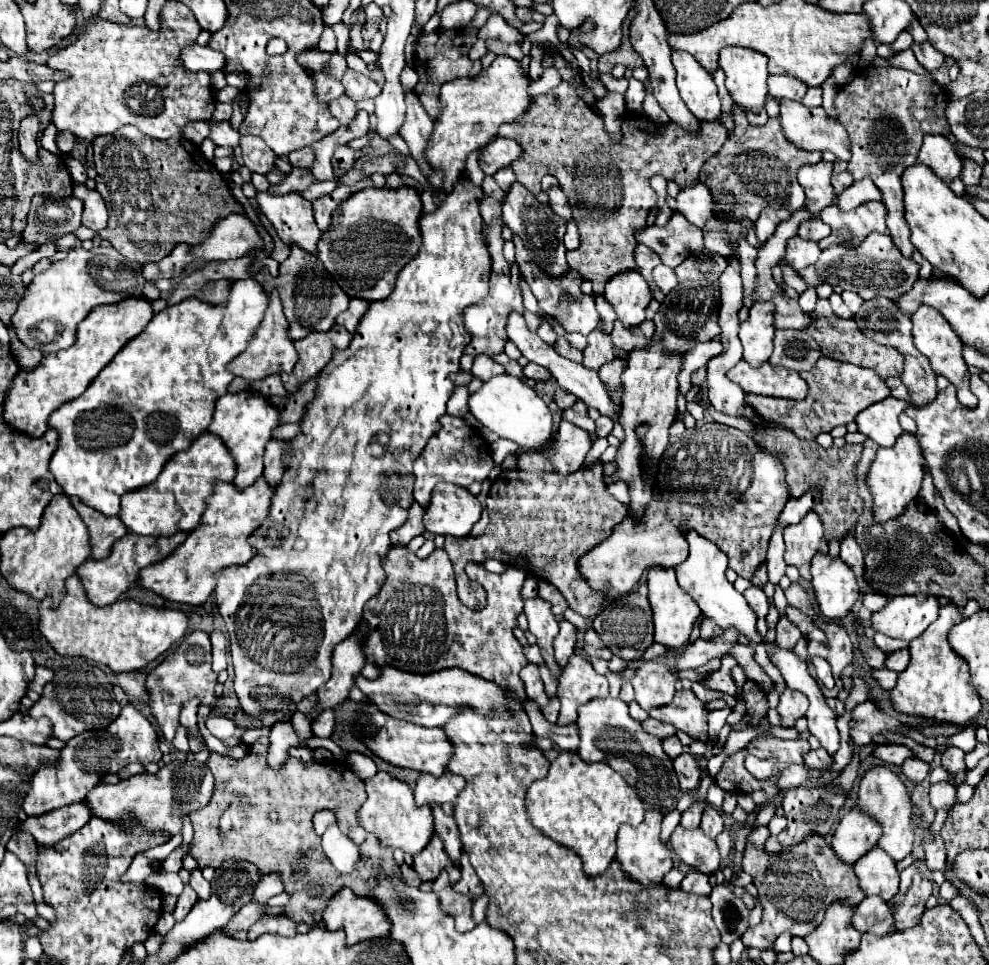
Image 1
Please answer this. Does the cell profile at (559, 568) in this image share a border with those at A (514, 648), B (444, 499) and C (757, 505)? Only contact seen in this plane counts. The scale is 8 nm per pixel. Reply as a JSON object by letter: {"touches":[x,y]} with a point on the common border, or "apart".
{"A":{"touches":[469,578]},"B":{"touches":[457,537]},"C":{"touches":[589,552]}}

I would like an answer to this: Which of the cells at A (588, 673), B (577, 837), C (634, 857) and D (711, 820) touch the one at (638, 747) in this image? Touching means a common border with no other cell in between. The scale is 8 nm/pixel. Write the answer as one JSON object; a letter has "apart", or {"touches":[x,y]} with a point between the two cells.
{"A":{"touches":[587,703]},"B":{"touches":[618,773]},"C":{"touches":[655,809]},"D":"apart"}

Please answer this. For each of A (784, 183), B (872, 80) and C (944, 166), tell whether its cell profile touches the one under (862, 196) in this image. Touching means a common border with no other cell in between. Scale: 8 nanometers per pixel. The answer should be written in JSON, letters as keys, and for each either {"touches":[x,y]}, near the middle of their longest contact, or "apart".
{"A":"apart","B":{"touches":[874,185]},"C":"apart"}

